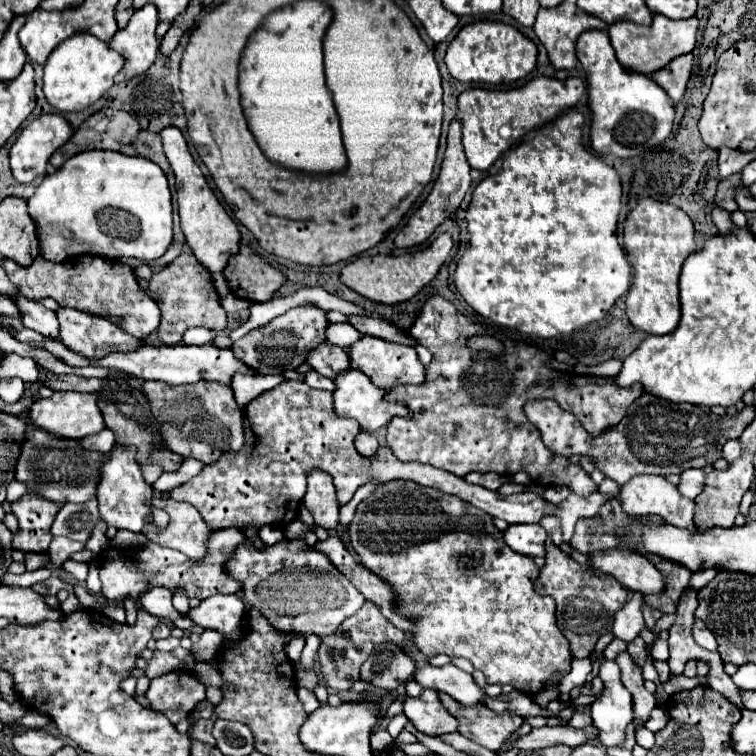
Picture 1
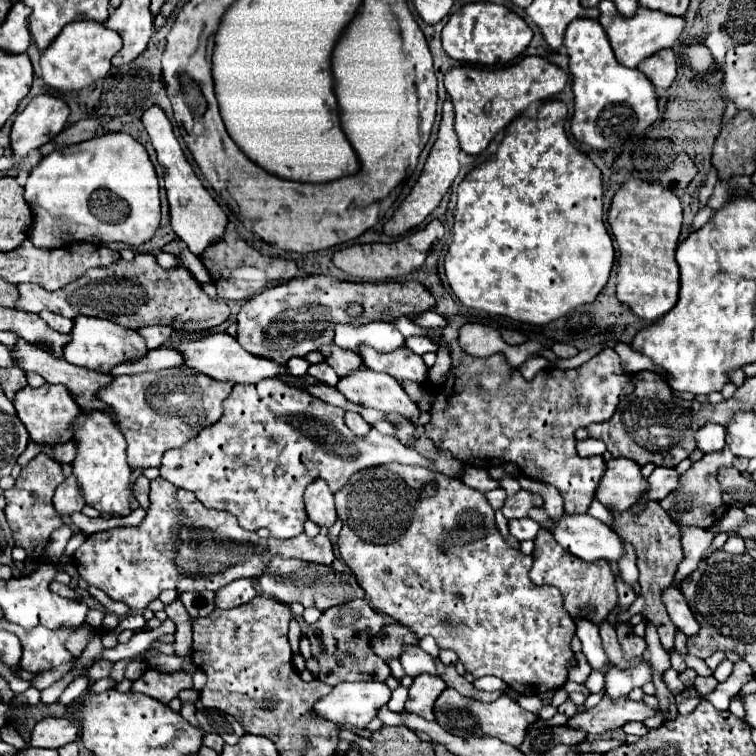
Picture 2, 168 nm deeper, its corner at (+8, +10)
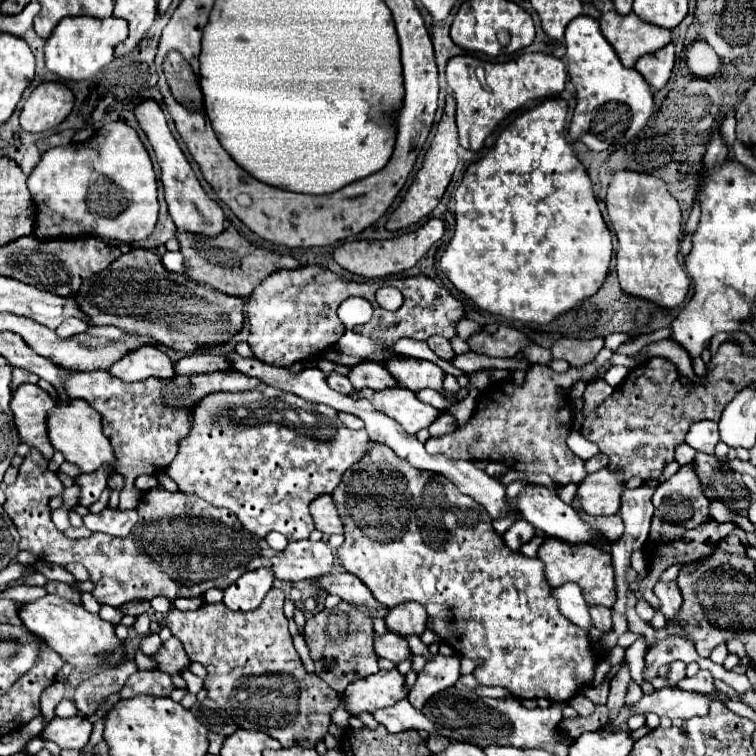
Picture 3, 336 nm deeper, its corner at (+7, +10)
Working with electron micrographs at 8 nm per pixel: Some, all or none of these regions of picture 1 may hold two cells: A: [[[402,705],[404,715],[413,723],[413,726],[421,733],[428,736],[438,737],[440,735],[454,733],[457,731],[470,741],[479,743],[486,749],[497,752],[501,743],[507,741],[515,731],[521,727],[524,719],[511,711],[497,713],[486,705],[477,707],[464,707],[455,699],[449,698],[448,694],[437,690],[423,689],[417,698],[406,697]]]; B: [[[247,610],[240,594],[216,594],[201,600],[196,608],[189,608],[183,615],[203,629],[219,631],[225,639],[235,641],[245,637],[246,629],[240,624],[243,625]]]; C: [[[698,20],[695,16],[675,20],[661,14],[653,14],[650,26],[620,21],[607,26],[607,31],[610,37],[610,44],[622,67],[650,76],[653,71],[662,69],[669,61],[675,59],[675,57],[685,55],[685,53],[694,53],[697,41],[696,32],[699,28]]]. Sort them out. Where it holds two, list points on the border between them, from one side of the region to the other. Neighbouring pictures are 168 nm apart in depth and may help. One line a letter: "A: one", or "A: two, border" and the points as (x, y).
A: two, border (439, 692), (439, 701), (458, 722), (457, 730)
B: one
C: one

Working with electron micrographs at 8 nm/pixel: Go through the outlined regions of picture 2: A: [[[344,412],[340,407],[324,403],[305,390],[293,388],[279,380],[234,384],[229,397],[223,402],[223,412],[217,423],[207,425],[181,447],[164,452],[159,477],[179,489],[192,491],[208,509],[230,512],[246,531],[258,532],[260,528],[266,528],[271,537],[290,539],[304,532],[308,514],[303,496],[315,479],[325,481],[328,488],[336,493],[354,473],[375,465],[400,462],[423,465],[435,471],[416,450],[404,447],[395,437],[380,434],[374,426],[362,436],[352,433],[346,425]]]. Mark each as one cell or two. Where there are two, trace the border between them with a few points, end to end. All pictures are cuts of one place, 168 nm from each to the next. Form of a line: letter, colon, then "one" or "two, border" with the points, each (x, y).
A: one

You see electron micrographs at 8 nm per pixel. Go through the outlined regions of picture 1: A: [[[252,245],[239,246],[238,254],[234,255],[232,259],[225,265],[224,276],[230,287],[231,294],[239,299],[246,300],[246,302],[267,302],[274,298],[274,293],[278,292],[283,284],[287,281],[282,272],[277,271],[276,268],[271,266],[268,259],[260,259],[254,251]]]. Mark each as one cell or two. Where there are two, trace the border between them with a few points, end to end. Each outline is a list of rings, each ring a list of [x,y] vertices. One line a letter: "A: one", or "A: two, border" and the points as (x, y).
A: one

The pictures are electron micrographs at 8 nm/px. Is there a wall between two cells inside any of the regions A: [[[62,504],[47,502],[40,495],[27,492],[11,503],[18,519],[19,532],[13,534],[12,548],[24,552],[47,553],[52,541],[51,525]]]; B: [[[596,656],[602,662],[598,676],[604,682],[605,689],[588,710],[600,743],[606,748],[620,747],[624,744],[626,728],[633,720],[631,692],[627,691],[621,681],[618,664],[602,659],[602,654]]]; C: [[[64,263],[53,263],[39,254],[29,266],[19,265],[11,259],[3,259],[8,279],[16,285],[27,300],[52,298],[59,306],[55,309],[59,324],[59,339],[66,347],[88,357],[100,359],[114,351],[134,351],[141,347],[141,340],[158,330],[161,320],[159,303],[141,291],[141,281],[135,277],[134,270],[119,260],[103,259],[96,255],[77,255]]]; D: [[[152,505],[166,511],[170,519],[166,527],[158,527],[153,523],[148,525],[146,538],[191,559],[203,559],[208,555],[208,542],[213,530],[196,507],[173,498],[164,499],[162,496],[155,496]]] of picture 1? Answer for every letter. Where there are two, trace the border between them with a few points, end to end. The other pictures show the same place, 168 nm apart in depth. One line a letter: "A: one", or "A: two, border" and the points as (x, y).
A: one
B: one
C: two, border (59, 306), (65, 304), (97, 316), (102, 316), (140, 340)
D: one

